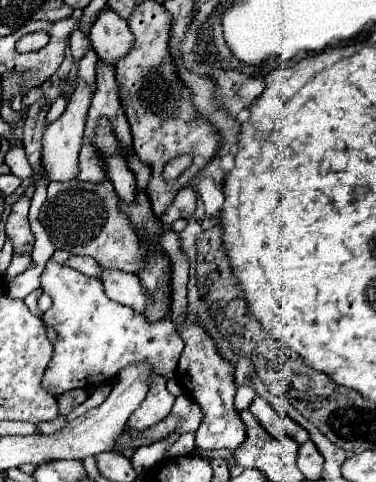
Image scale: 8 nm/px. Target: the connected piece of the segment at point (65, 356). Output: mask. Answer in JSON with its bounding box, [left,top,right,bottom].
[41,260,183,394]

